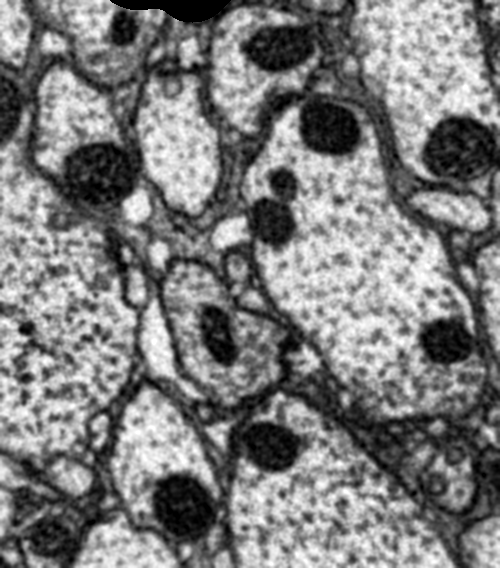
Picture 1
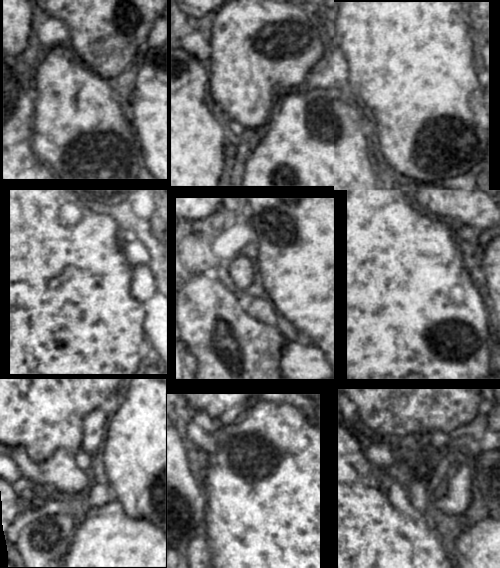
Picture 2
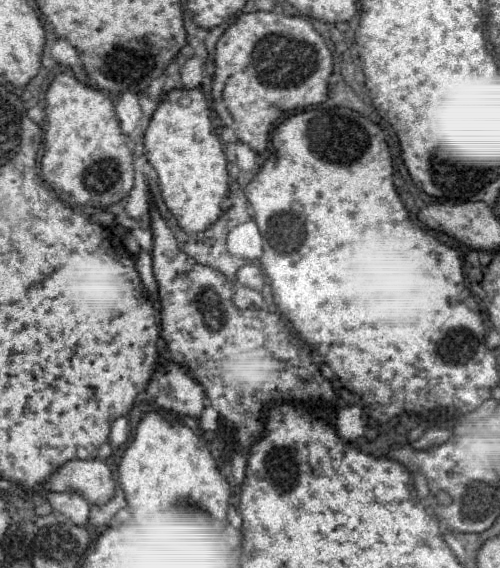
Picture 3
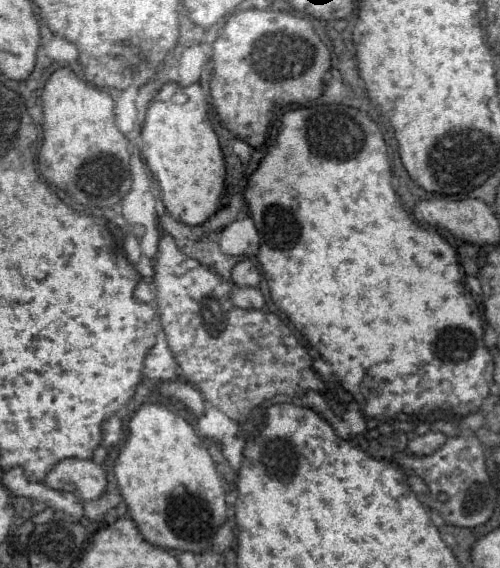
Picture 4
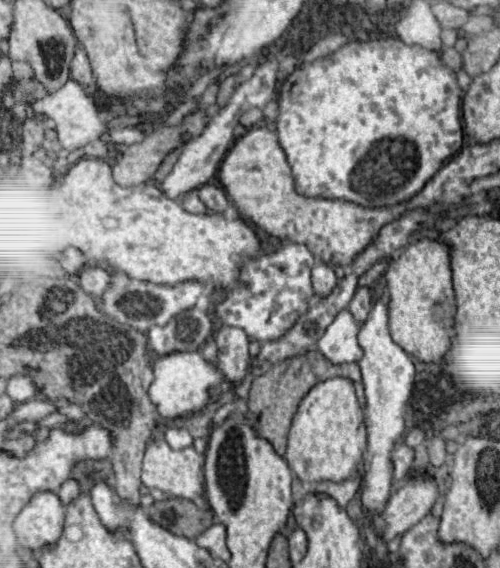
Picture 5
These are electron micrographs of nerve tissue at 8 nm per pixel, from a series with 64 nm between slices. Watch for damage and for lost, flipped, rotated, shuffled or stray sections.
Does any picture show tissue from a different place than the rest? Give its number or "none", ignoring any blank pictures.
5

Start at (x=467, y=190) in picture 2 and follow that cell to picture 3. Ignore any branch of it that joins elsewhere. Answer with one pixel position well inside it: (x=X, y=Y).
(x=474, y=224)

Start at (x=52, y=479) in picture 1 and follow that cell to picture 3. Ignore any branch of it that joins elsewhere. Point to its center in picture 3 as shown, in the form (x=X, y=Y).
(x=93, y=480)

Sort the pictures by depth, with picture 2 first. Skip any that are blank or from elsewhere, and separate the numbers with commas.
2, 1, 4, 3

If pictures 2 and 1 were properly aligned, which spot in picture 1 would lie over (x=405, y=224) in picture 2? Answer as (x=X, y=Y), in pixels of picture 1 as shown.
(x=392, y=224)

